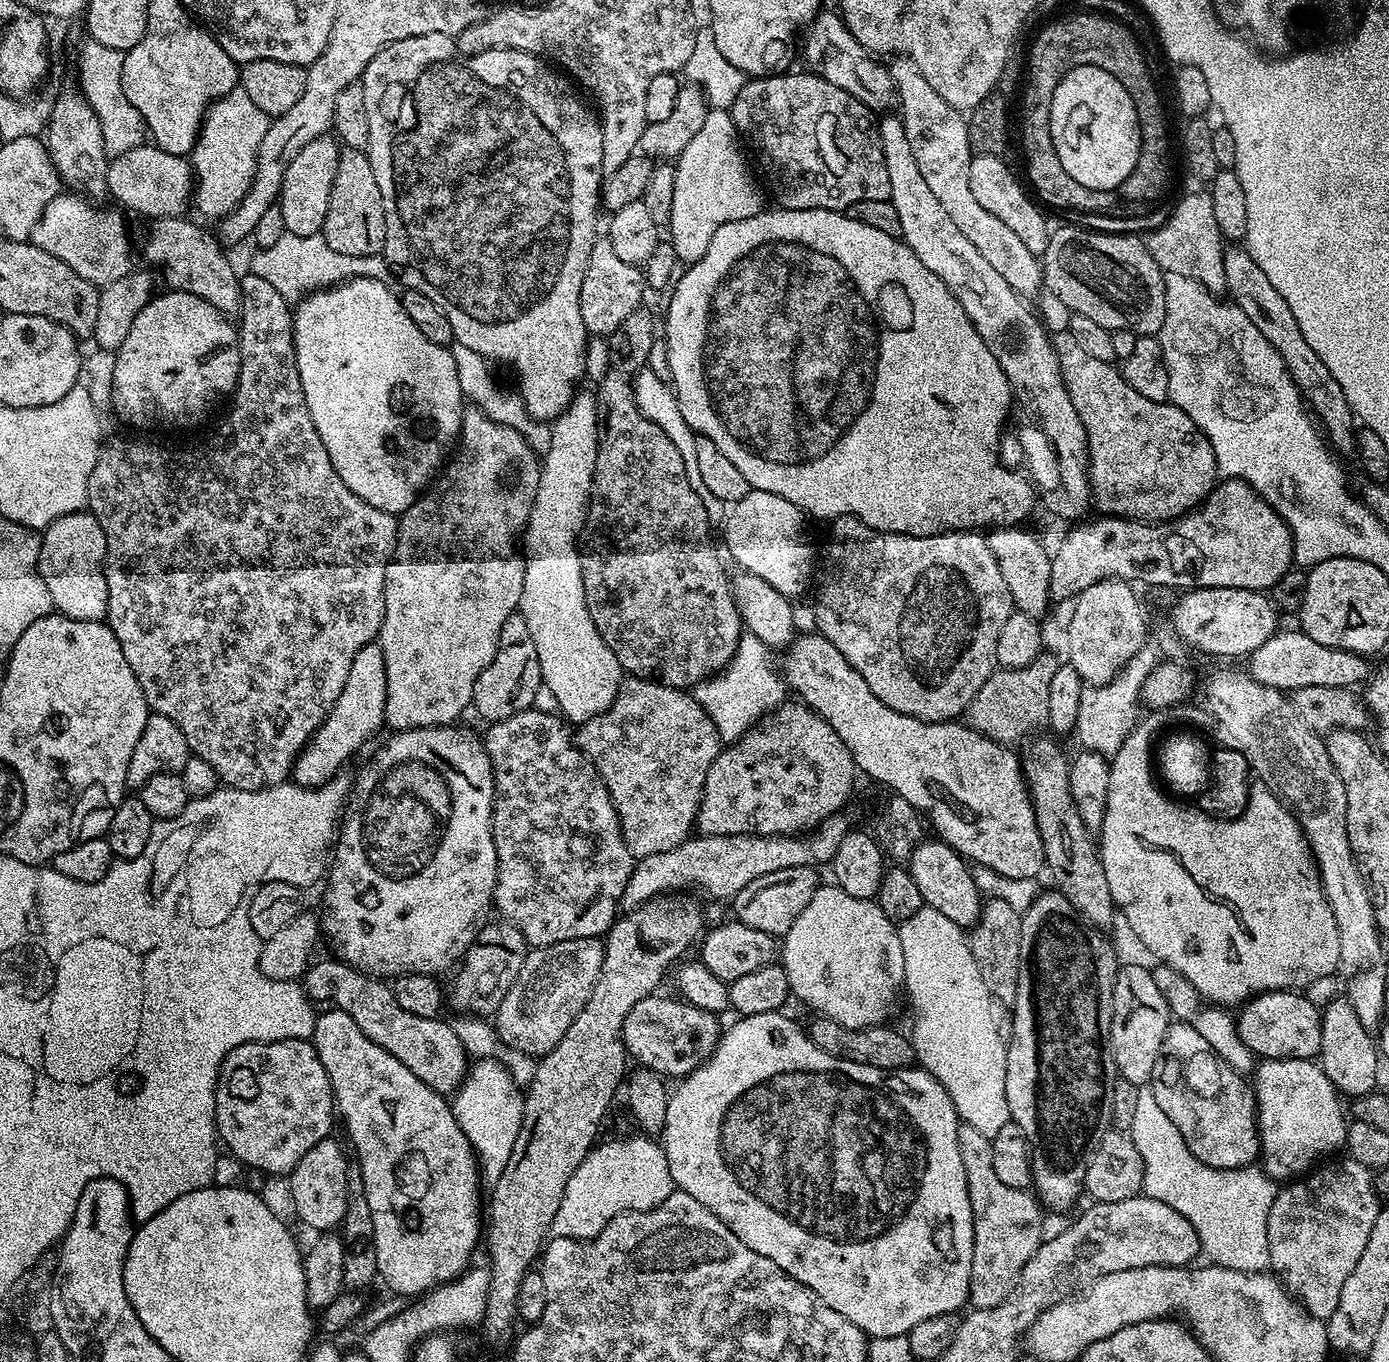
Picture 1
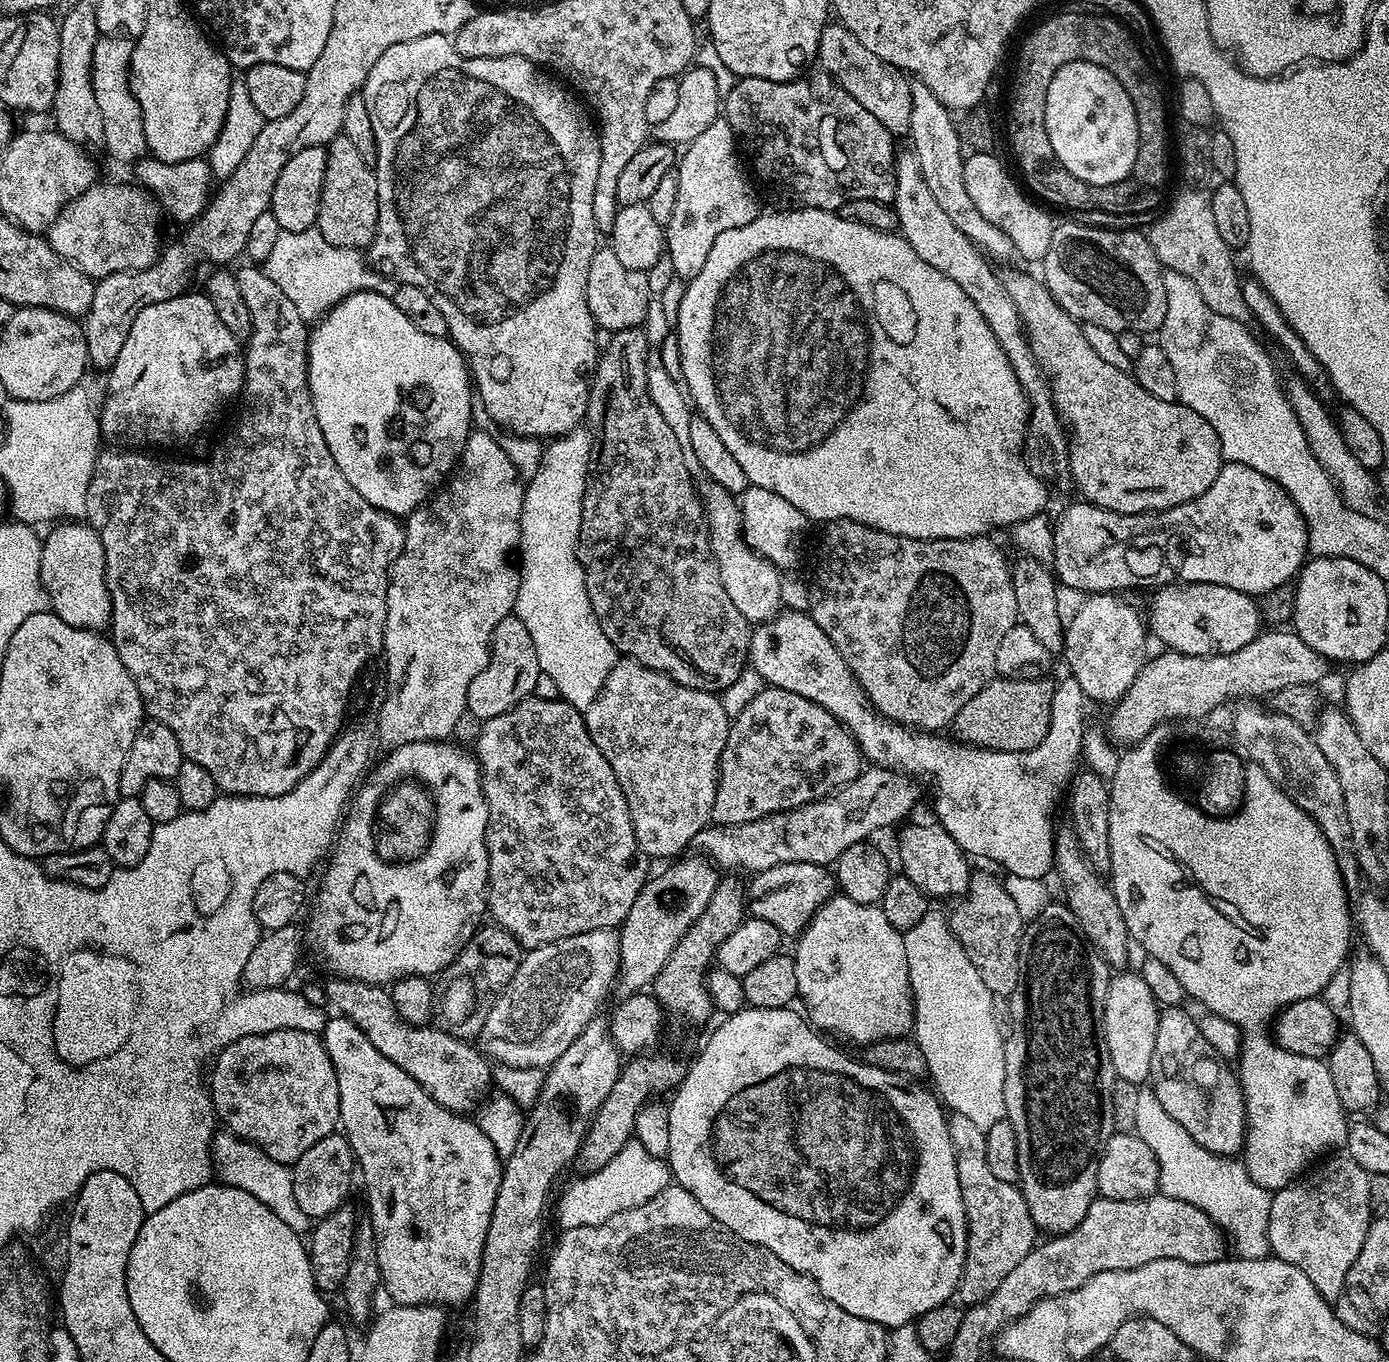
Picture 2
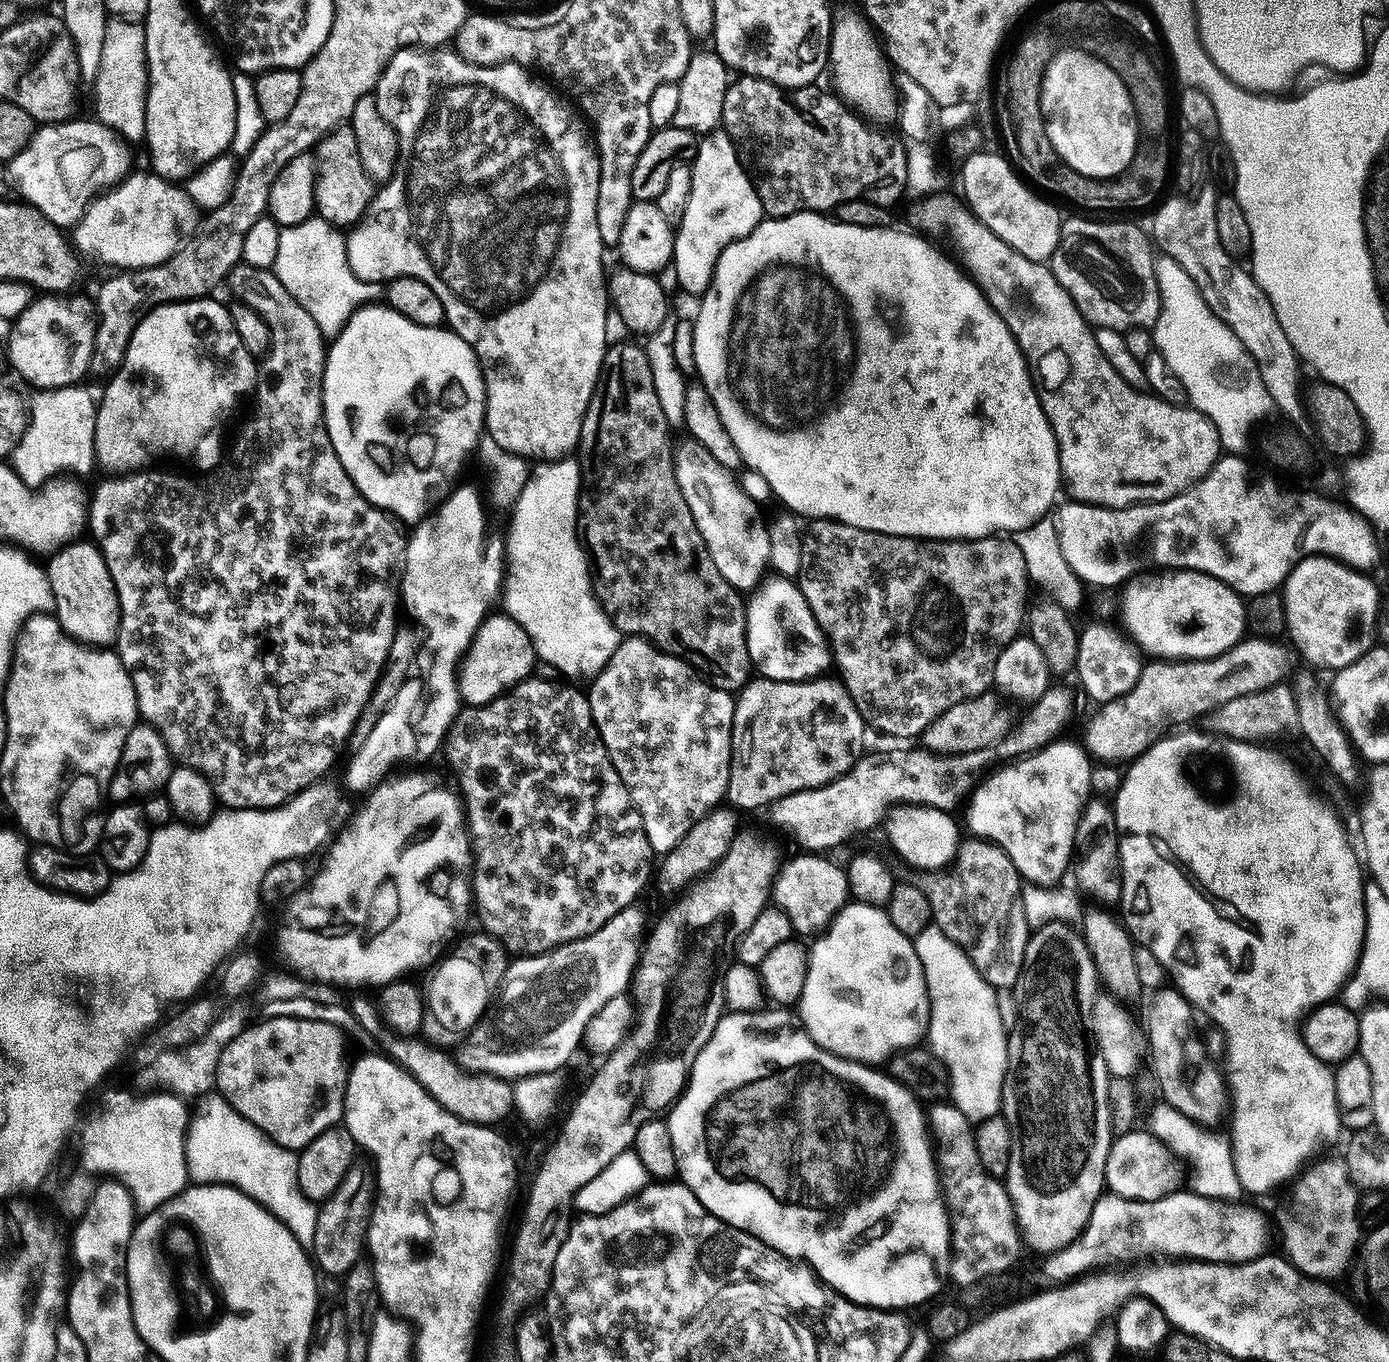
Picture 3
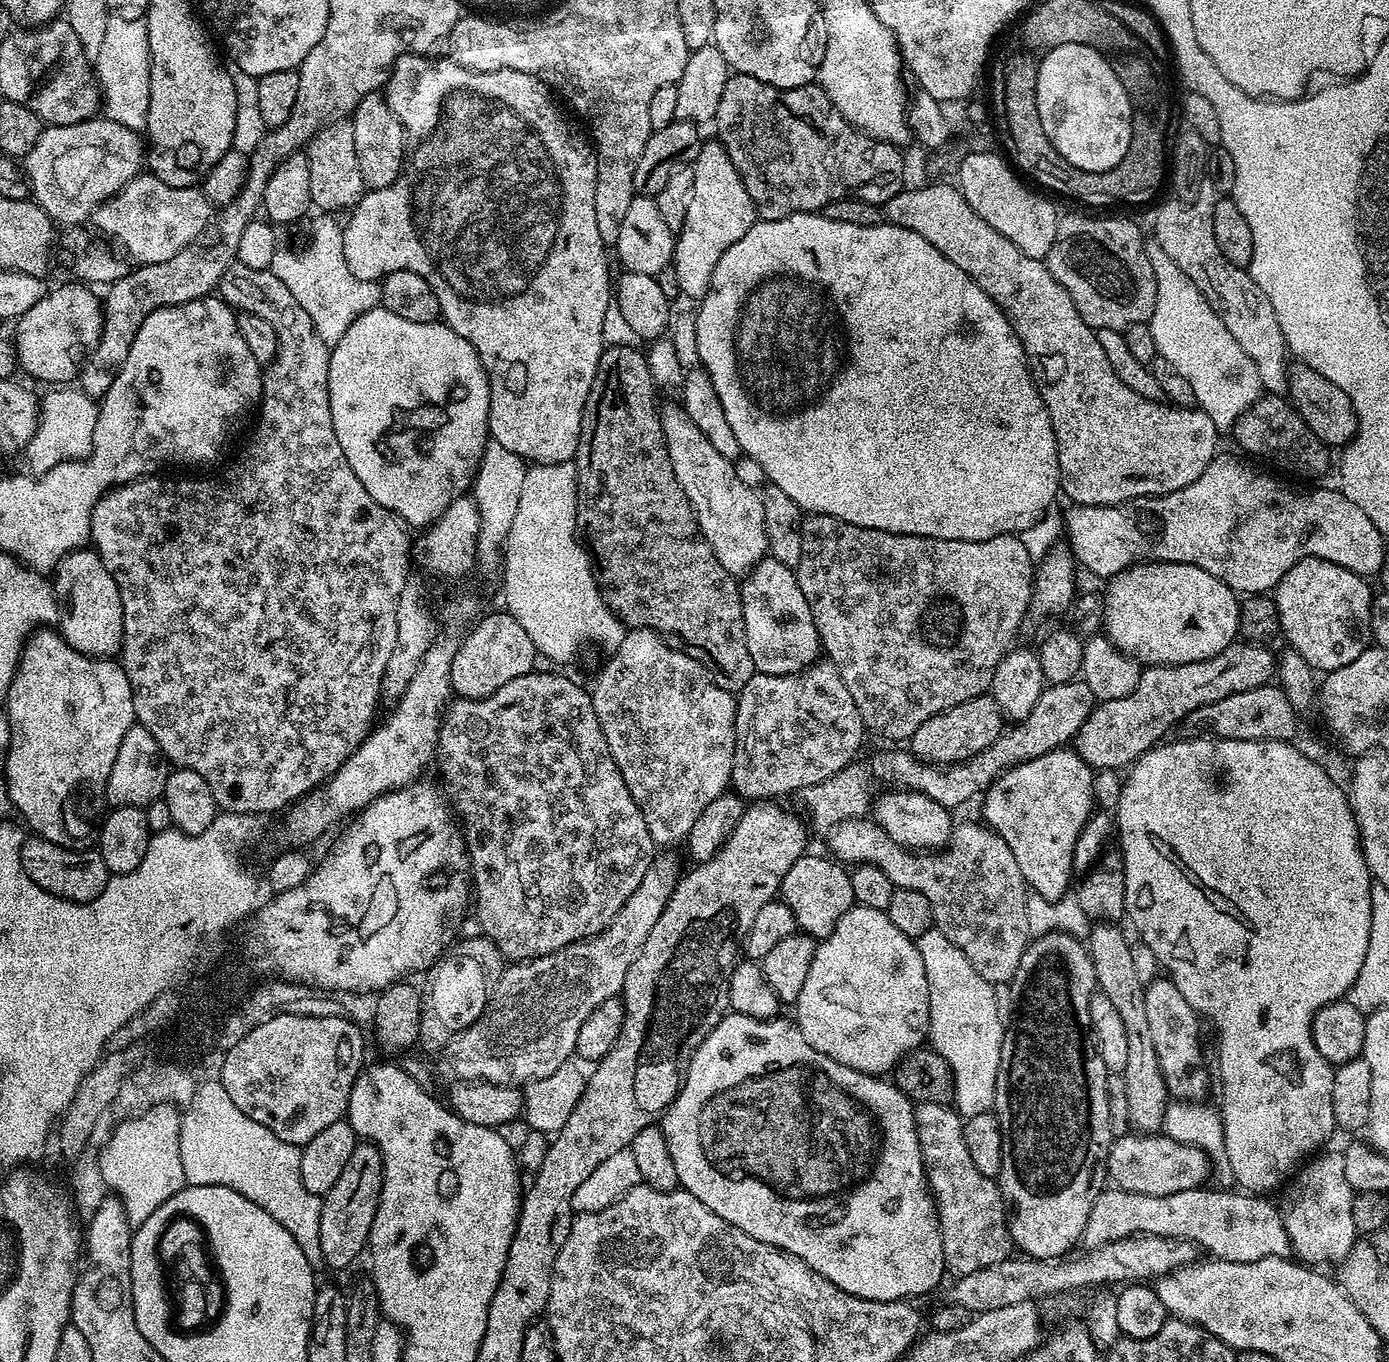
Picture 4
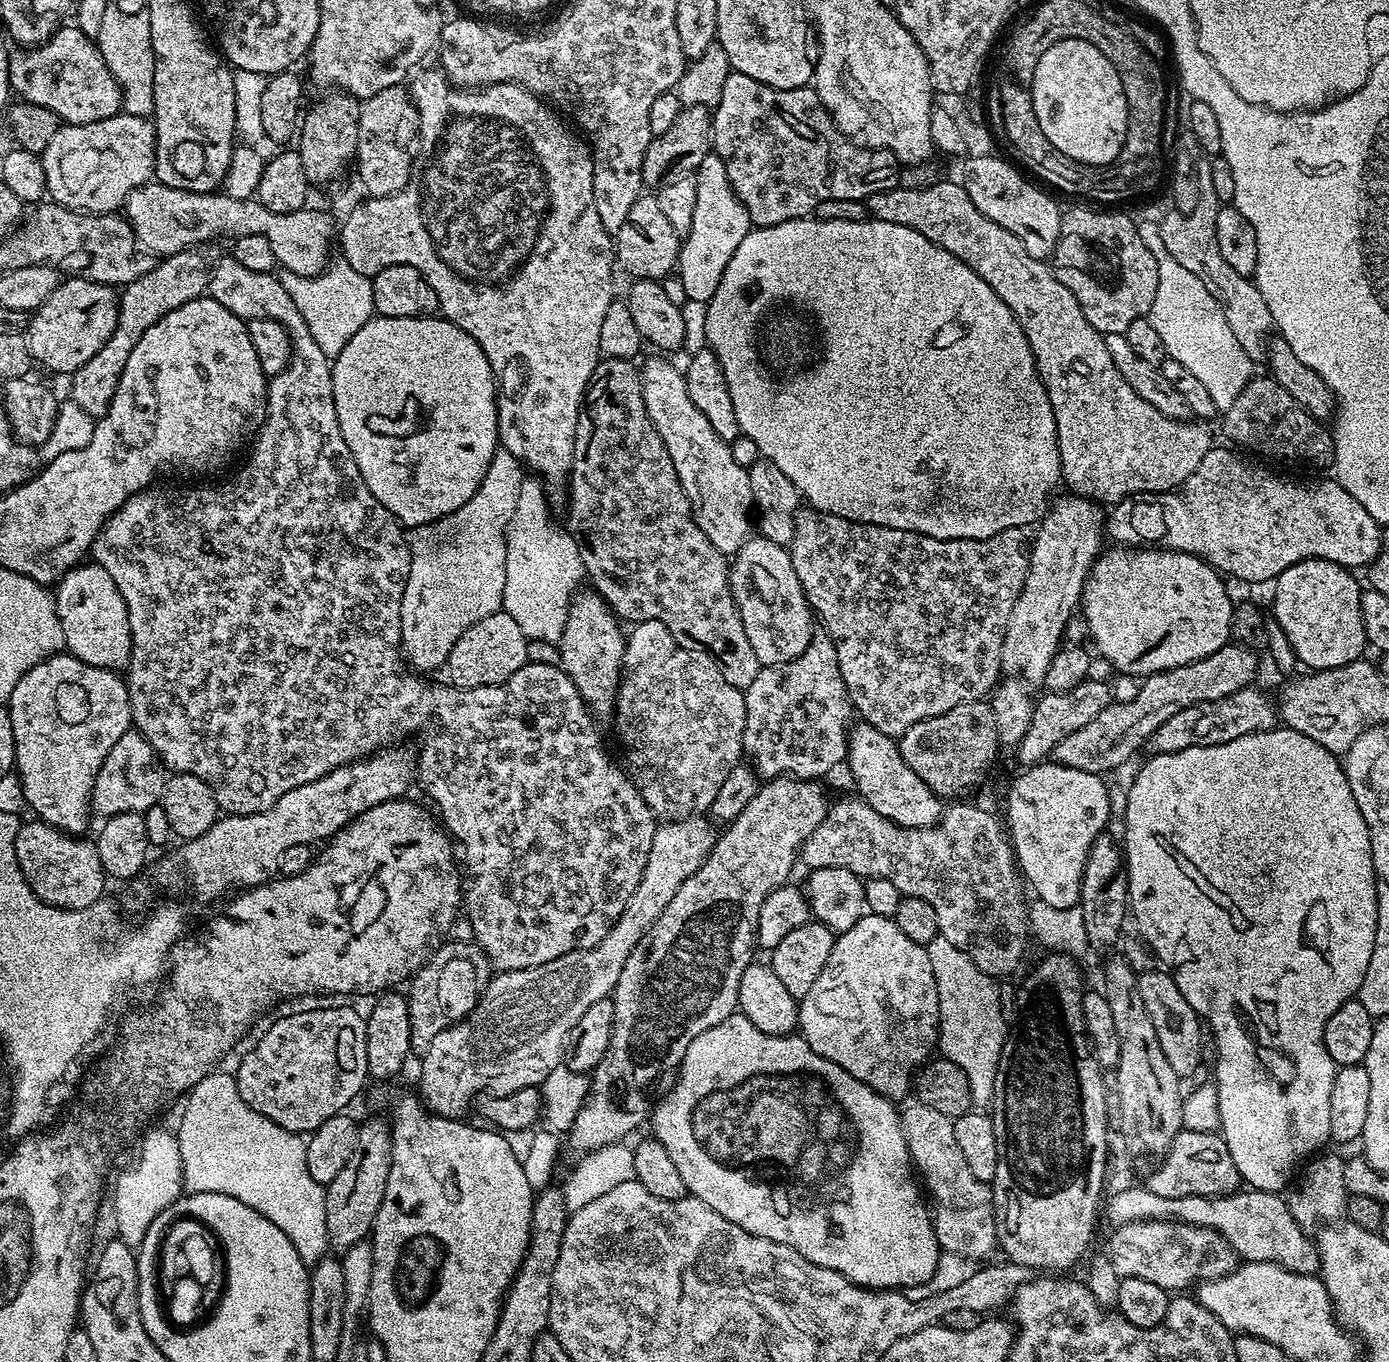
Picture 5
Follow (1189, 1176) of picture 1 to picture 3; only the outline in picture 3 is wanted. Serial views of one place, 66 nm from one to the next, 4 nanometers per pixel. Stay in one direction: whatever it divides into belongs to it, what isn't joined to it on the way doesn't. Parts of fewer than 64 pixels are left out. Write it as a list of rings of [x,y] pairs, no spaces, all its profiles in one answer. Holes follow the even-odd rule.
[[[1157,1102],[1153,1106],[1152,1117],[1149,1118],[1148,1124],[1152,1135],[1157,1136],[1168,1147],[1169,1152],[1180,1158],[1189,1156],[1190,1159],[1196,1160],[1196,1165],[1192,1168],[1191,1191],[1211,1200],[1236,1202],[1241,1199],[1242,1189],[1238,1182],[1238,1174],[1234,1170],[1232,1145],[1227,1139],[1219,1140],[1215,1136],[1217,1134],[1215,1131],[1205,1130],[1163,1102]]]

